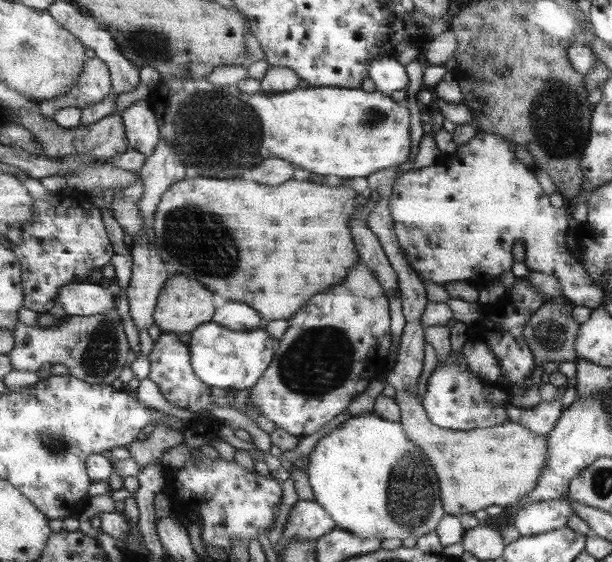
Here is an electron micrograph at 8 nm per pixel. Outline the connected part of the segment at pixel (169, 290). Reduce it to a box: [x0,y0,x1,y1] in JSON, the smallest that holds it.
[155,274,217,333]

